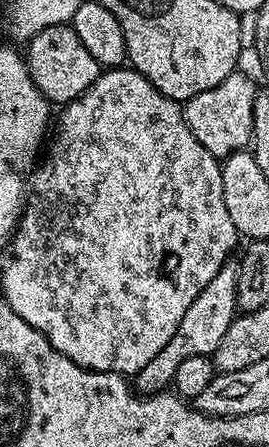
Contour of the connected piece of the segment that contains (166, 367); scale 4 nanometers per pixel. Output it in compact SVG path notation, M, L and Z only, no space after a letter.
M235 263L224 264L222 270L218 270L218 274L214 274L212 281L204 287L202 294L198 294L198 298L194 298L194 302L190 302L190 310L186 310L182 322L178 322L178 330L174 334L174 338L170 338L170 342L166 342L166 346L162 346L162 350L158 350L158 354L154 354L154 358L150 358L150 362L146 362L144 369L135 373L134 380L136 380L137 388L135 391L137 393L144 396L163 393L173 383L175 371L182 362L199 356L211 357L215 352L218 342L222 342L222 334L226 334L226 330L232 325L238 312L236 269Z

